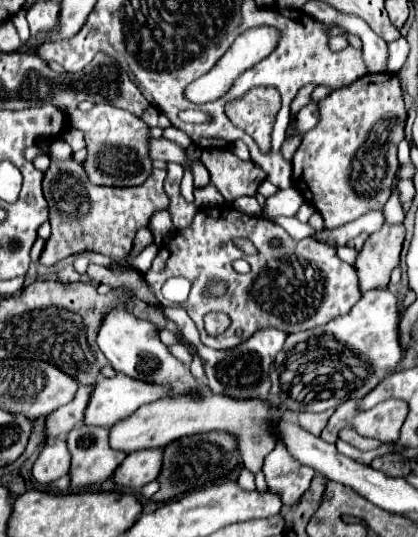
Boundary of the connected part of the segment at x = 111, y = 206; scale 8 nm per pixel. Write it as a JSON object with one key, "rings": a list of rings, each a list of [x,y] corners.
{"rings":[[[73,157],[67,161],[51,159],[49,169],[43,173],[43,195],[49,203],[49,223],[53,231],[45,243],[39,263],[55,265],[57,261],[81,251],[97,251],[109,255],[111,259],[125,257],[131,251],[137,229],[147,227],[151,215],[169,205],[163,188],[166,175],[165,169],[153,169],[143,185],[113,189],[89,183],[85,169],[81,169],[81,163],[77,163]]]}

